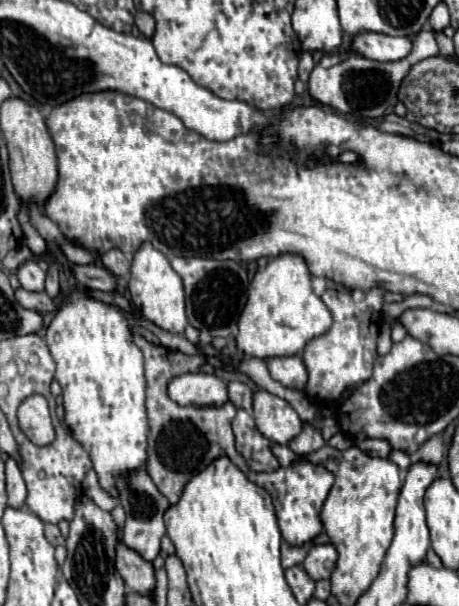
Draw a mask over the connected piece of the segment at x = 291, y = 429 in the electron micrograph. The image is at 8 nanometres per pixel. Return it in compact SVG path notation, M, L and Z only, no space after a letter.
M264 389L254 395L254 419L258 431L278 445L288 445L302 431L302 421L290 403Z

